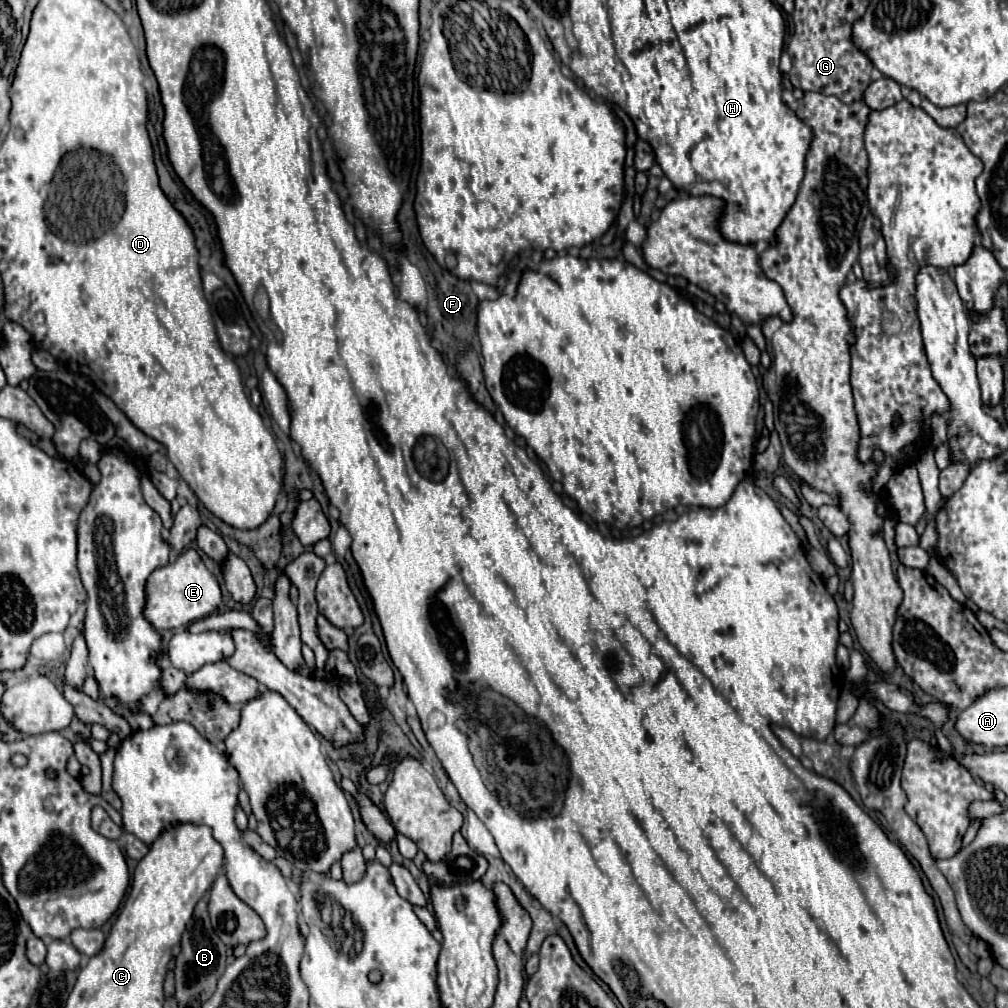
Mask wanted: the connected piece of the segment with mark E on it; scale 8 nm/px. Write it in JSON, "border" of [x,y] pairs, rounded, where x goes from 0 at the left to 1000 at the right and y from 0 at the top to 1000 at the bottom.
{"border":[[[193,545],[182,547],[174,559],[154,564],[144,582],[144,614],[156,624],[180,624],[189,620],[195,614],[201,614],[215,606],[219,598],[219,584],[211,568],[203,563]]]}

